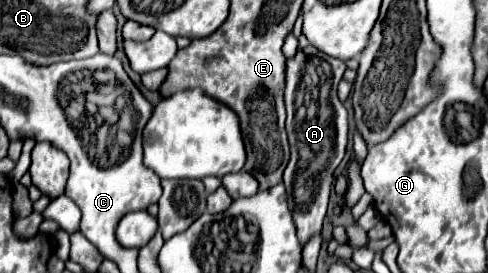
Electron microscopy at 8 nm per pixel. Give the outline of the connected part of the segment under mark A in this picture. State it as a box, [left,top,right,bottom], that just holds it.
[284,44,348,244]

